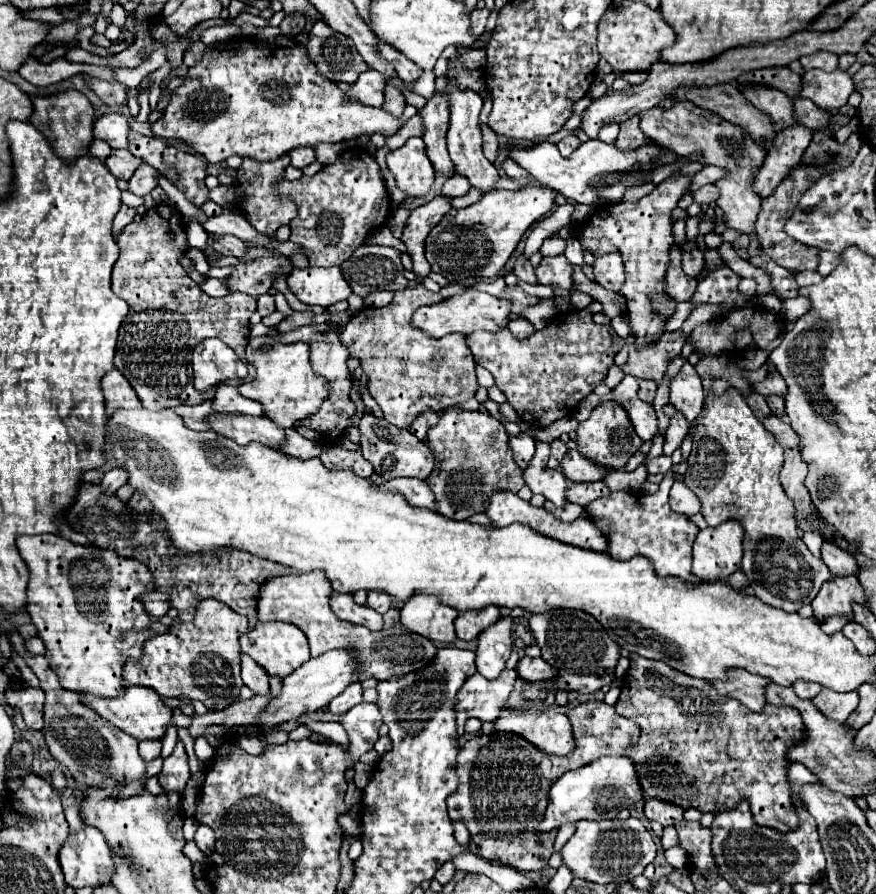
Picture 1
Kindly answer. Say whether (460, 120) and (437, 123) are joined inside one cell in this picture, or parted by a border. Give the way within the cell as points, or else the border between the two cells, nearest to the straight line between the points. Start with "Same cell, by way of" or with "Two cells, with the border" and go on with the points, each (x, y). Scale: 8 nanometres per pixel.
Two cells, with the border (445, 91), (449, 101), (450, 112), (449, 127), (446, 131), (446, 143), (449, 156), (456, 166), (456, 173)

